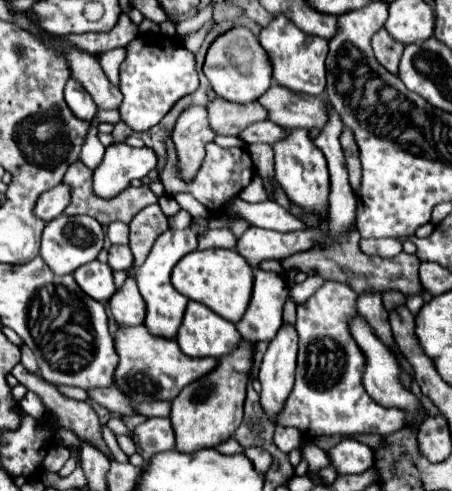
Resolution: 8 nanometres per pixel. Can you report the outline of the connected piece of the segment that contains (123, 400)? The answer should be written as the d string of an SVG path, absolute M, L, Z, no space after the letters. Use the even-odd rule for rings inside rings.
M108 386L108 388L90 388L86 390L88 398L94 400L96 404L108 408L110 412L118 412L122 416L132 416L132 402L128 400L128 396L124 396L116 386Z

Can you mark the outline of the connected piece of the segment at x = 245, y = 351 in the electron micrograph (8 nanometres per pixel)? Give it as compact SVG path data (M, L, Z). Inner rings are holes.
M240 340L238 348L218 358L218 366L206 376L188 384L176 400L172 400L170 422L176 434L176 450L194 452L202 448L214 448L226 442L242 422L246 384L254 364L254 342Z

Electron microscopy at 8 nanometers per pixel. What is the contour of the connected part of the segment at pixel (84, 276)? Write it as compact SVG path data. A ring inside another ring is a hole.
M98 260L80 266L74 272L76 282L80 284L80 288L84 290L84 294L88 294L90 298L106 304L112 294L116 292L114 288L114 280L112 280L112 268L108 268L108 264L102 264Z

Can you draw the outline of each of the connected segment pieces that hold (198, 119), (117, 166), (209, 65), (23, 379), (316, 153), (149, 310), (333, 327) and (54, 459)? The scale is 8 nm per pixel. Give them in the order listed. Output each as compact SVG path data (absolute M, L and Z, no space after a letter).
M188 106L176 120L172 140L180 154L180 174L190 180L204 158L204 144L214 140L204 106Z
M114 144L106 148L100 166L92 176L92 190L98 198L110 200L130 186L130 180L144 178L156 168L156 154L150 148Z
M244 26L230 28L210 44L202 72L220 98L234 100L238 104L258 100L272 82L272 64L268 60L268 54L264 52L264 48L260 48L258 38Z
M18 363L18 366L14 366L12 375L16 376L16 380L20 384L24 384L28 390L36 392L46 408L56 414L58 418L58 426L62 428L72 428L76 430L76 434L80 438L88 438L92 442L96 442L100 448L104 448L104 452L108 452L108 456L112 458L110 450L106 448L102 436L100 436L100 422L98 422L98 416L96 412L90 408L88 402L78 402L78 400L70 400L70 398L64 398L54 384L46 382L44 378L36 376L36 374L30 374L26 372L26 368L22 366L22 363Z
M294 128L286 134L286 138L272 144L274 148L274 176L278 184L284 188L288 198L294 204L300 204L308 212L326 214L328 212L328 192L330 192L330 176L324 154L310 140L308 130Z
M186 228L186 230L166 230L158 240L156 244L152 246L150 254L148 254L148 260L140 266L140 268L132 268L130 272L136 272L136 280L138 280L138 288L140 288L140 294L146 302L146 326L152 334L156 336L176 336L178 332L178 326L180 326L180 320L184 316L184 308L188 304L188 298L184 294L180 294L172 282L170 282L170 272L172 268L176 266L176 262L190 254L192 250L196 250L196 232L192 228Z
M324 282L324 286L308 302L296 308L296 328L300 338L296 384L276 424L294 426L310 440L320 434L332 436L370 432L386 436L406 424L404 412L380 408L380 404L364 392L364 356L348 332L348 318L356 312L356 296L358 294L346 284Z
M64 446L50 448L46 458L42 460L42 470L44 472L58 472L68 458L70 458L70 450L68 448L64 448Z

